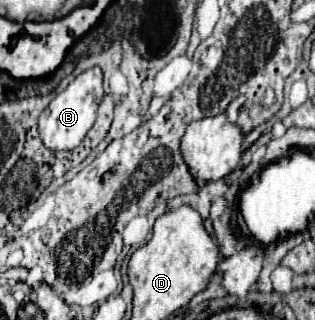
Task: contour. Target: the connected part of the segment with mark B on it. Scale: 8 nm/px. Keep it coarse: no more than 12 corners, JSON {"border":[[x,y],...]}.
{"border":[[90,68],[40,114],[52,152],[76,148],[102,102],[100,68]]}

